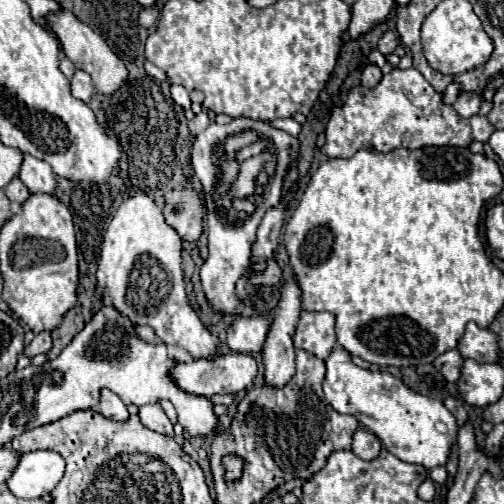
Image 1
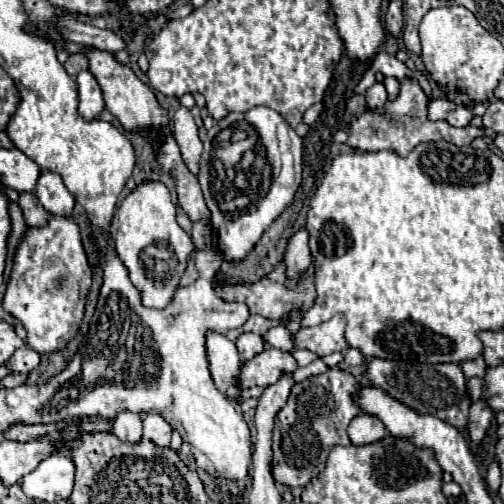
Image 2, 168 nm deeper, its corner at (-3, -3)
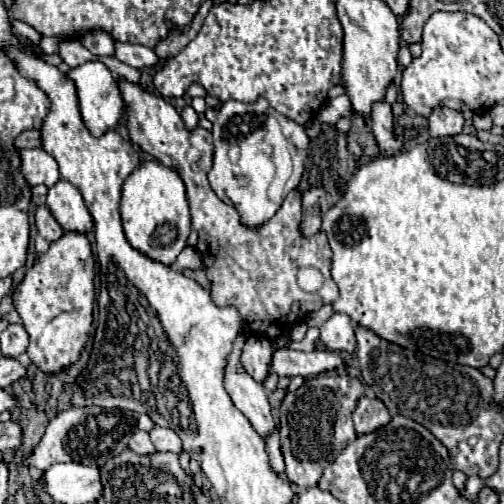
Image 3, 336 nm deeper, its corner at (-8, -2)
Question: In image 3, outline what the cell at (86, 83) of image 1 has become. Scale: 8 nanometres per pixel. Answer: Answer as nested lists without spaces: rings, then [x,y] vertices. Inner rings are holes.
[[[86,62],[86,64],[78,66],[78,68],[72,68],[68,72],[68,76],[76,84],[82,120],[84,120],[86,128],[90,130],[90,134],[92,136],[102,136],[106,130],[114,128],[118,124],[118,120],[120,120],[124,102],[122,102],[122,96],[118,92],[116,78],[110,74],[110,70],[102,62]]]

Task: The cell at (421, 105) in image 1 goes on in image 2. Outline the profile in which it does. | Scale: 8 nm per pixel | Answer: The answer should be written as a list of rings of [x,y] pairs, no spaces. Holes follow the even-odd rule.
[[[405,79],[401,83],[401,91],[395,101],[387,101],[383,109],[367,109],[363,115],[353,119],[349,127],[347,145],[359,151],[393,151],[399,155],[407,155],[419,143],[447,139],[461,147],[461,145],[469,145],[475,137],[483,137],[485,141],[489,141],[483,135],[483,129],[477,129],[471,125],[457,129],[457,127],[447,125],[447,121],[435,121],[435,123],[429,121],[427,119],[427,95],[423,93],[421,85],[415,79]]]

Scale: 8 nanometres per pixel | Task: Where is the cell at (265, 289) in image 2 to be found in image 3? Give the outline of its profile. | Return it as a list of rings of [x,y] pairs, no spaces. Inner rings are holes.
[[[118,80],[120,84],[120,94],[124,100],[124,108],[126,108],[126,128],[128,128],[128,136],[130,140],[140,146],[144,152],[148,152],[150,156],[154,156],[160,164],[172,168],[178,172],[178,176],[184,180],[186,184],[186,196],[190,202],[190,212],[192,212],[192,228],[200,234],[198,236],[198,244],[196,250],[202,256],[204,262],[204,272],[208,274],[210,280],[210,290],[212,290],[212,300],[218,306],[236,306],[246,322],[246,328],[252,334],[260,334],[262,338],[268,340],[276,340],[280,336],[288,336],[292,326],[300,320],[306,318],[308,312],[322,308],[324,304],[332,304],[338,298],[338,288],[330,276],[330,266],[332,266],[332,252],[328,246],[328,240],[324,236],[324,232],[314,234],[312,238],[302,238],[300,234],[300,218],[302,218],[302,196],[298,190],[290,192],[284,200],[284,204],[280,206],[280,210],[258,230],[250,230],[244,224],[240,224],[238,212],[234,206],[224,204],[222,200],[216,198],[216,194],[212,192],[210,184],[208,184],[208,170],[212,166],[212,132],[204,130],[204,128],[196,128],[192,134],[184,128],[180,114],[176,112],[176,108],[168,102],[164,102],[162,96],[156,94],[148,94],[146,90],[142,90],[138,84],[128,82],[128,80]],[[304,266],[314,266],[324,274],[324,286],[318,292],[304,292],[300,290],[298,282],[296,282],[296,274],[300,268]]]

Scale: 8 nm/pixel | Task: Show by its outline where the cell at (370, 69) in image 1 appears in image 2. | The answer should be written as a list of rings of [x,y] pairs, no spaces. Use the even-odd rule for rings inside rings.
[[[375,83],[375,85],[365,93],[365,99],[367,99],[367,107],[369,107],[369,109],[383,107],[383,105],[387,103],[385,85],[383,85],[383,83]]]

